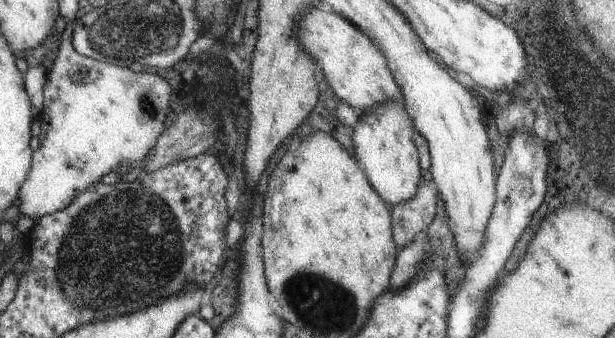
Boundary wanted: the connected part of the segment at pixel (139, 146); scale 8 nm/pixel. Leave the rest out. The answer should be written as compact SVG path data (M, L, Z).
M74 20L66 22L63 31L58 38L57 51L53 60L52 68L46 71L45 84L42 88L42 107L37 118L40 122L40 132L38 134L39 147L32 152L30 158L30 169L27 173L26 179L23 181L21 188L18 190L17 206L20 212L20 216L28 216L33 221L36 221L43 215L58 211L65 208L79 193L82 193L88 186L93 183L97 183L99 178L109 171L113 170L115 166L119 164L128 164L130 162L137 162L143 160L152 146L154 146L156 138L161 134L161 131L165 128L170 119L167 118L167 114L172 114L169 111L168 97L173 92L169 90L171 88L163 78L159 78L157 75L153 75L144 71L136 73L128 69L128 67L116 67L98 60L92 59L89 56L78 55L73 50L71 44L71 33L74 29Z

